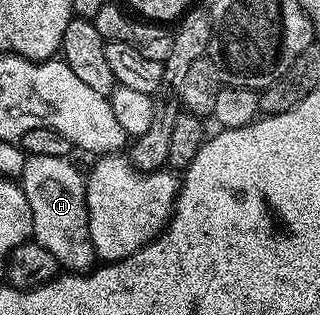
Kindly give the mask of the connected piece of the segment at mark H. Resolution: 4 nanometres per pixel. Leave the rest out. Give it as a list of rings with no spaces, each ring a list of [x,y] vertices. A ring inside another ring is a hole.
[[[27,156],[23,159],[21,185],[25,192],[25,200],[29,200],[29,208],[33,208],[33,238],[41,244],[41,248],[49,248],[58,260],[60,267],[67,272],[86,272],[96,265],[95,249],[89,240],[89,224],[87,223],[87,205],[85,192],[87,184],[84,171],[78,170],[71,163],[70,157],[61,156]]]

